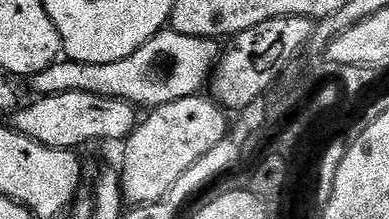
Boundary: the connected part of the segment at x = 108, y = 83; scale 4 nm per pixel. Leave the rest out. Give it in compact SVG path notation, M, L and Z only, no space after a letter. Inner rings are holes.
M165 27L149 43L142 45L133 55L117 63L81 63L60 59L41 71L33 79L36 94L44 97L62 93L92 93L102 97L116 97L136 107L150 111L177 99L193 97L204 92L219 64L221 45L213 37L181 35Z

